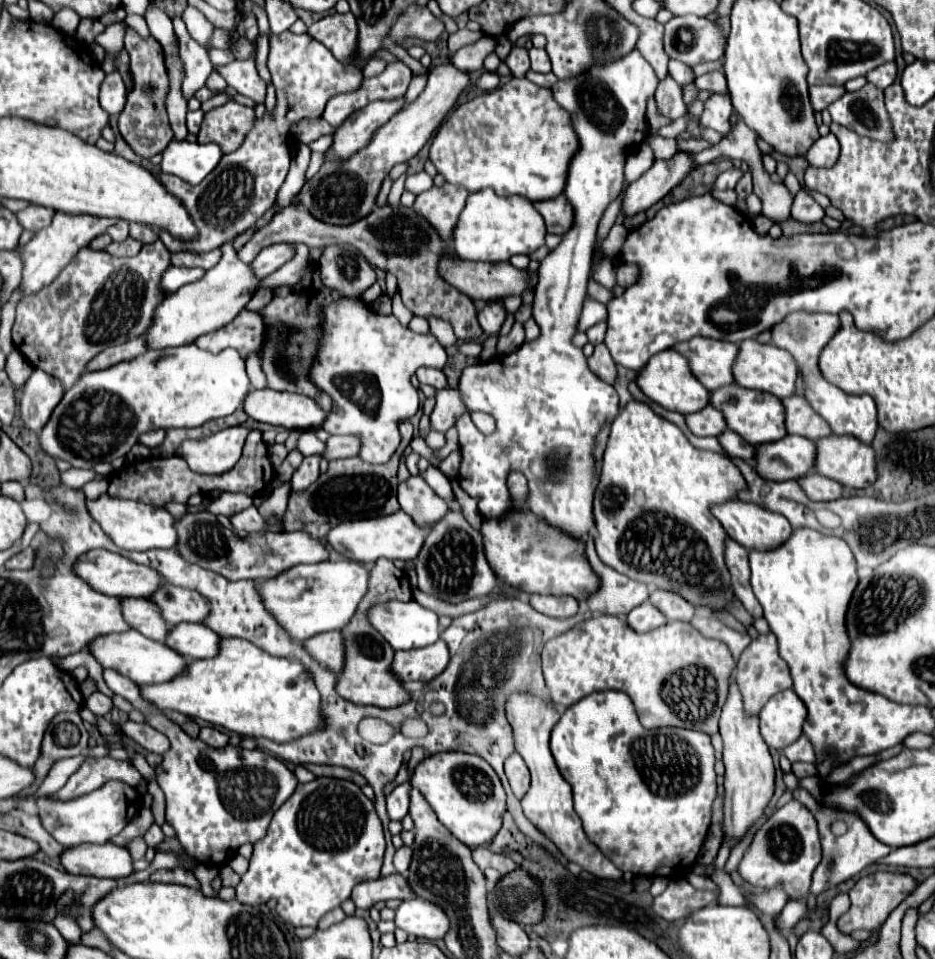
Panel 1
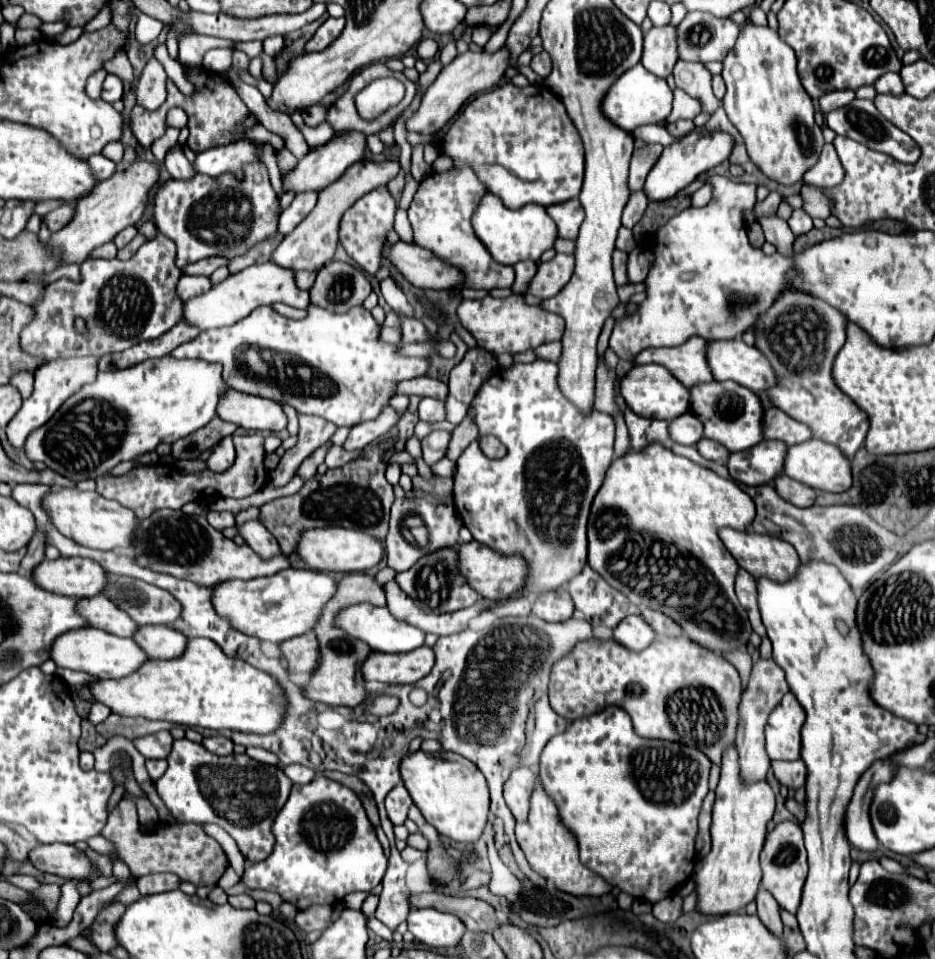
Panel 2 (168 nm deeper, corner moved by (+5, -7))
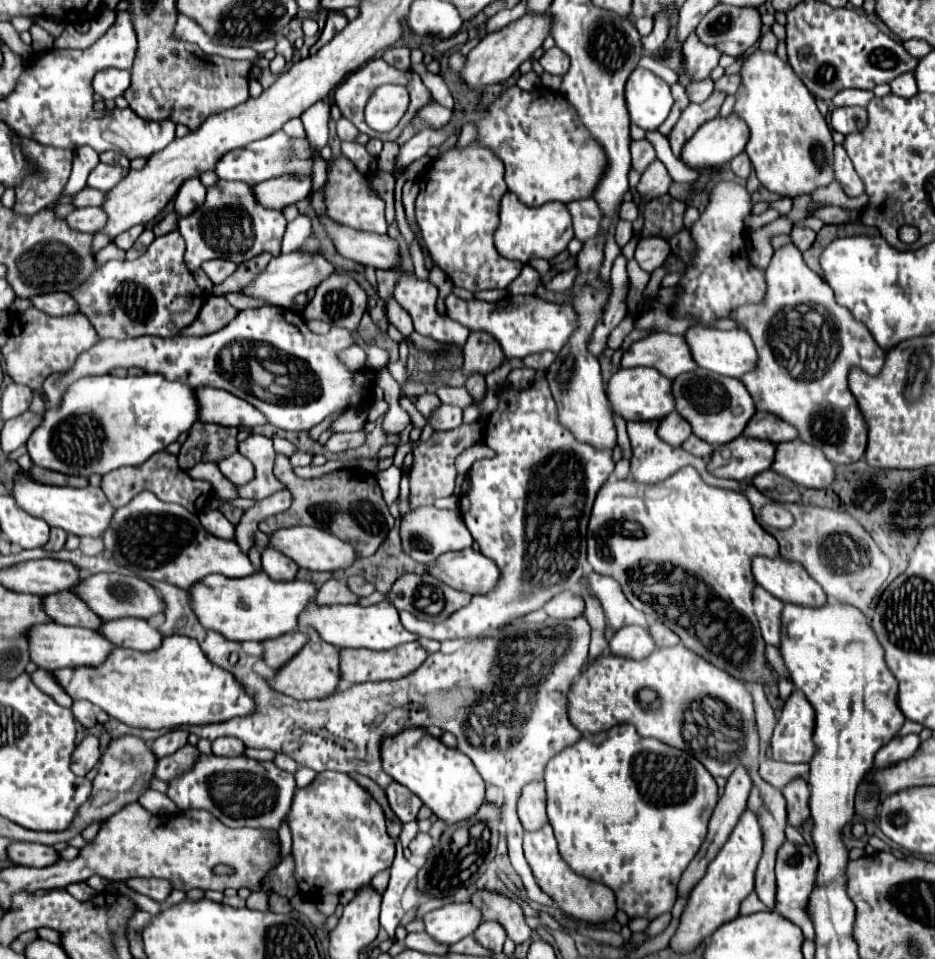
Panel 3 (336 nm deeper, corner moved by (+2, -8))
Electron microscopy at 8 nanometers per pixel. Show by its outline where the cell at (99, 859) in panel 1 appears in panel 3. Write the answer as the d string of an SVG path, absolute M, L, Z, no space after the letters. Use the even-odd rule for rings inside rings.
M14 842L10 846L10 860L22 866L46 868L60 862L60 852L46 844L32 844L32 842Z

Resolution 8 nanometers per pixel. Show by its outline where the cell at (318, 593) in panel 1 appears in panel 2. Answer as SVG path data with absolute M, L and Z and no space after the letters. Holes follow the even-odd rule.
M285 569L271 577L259 577L249 581L225 581L223 585L215 585L211 593L211 603L217 613L249 637L257 637L259 641L281 643L291 637L299 637L311 631L321 615L323 605L335 595L337 583L327 573L311 571L311 569Z

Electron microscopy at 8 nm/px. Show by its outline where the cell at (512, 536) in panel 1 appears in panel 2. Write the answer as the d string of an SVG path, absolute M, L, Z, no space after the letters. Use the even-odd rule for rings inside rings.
M477 541L459 545L459 569L463 569L463 577L467 577L467 583L471 585L471 589L475 589L481 597L491 601L509 599L515 593L521 593L527 579L527 563L523 561L523 557L499 555Z

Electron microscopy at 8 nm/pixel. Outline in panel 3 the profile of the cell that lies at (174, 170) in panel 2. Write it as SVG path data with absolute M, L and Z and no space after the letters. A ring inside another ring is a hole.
M188 178L176 192L176 200L174 200L176 210L180 214L190 214L194 206L200 206L204 202L204 196L206 196L206 188L202 186L200 178Z

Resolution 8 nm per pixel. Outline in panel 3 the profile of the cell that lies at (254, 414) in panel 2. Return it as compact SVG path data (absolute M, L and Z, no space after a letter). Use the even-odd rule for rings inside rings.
M198 388L198 402L202 406L202 422L220 426L256 428L268 424L266 416L250 402L218 388Z

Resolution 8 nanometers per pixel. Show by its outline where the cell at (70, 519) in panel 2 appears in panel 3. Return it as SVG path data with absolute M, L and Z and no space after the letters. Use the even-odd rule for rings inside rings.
M20 474L16 484L14 484L14 500L16 504L32 514L48 522L52 528L62 528L68 534L74 536L92 536L92 538L102 538L102 534L110 528L112 516L116 508L104 498L100 488L86 486L86 488L70 488L70 486L46 486L40 482L30 480L26 474Z

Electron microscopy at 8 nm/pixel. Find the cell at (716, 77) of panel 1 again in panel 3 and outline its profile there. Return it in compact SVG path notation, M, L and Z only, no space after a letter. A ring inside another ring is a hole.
M732 74L732 76L722 76L720 80L716 80L714 82L714 88L718 90L718 92L724 92L724 94L736 94L736 90L738 90L738 84L740 84L740 78L738 78L738 74Z

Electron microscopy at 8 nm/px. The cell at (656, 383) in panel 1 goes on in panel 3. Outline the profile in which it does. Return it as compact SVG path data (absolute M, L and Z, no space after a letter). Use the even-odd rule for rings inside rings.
M622 368L608 380L608 400L612 410L620 414L624 420L630 418L654 418L662 420L666 414L676 410L676 402L672 396L672 380L662 376L654 368Z

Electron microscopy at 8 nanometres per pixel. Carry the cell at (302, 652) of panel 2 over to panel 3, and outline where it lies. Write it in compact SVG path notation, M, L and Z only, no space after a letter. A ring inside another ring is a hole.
M298 630L284 634L282 638L274 638L274 642L262 642L266 648L264 662L272 670L280 670L304 648L306 642L308 642L308 636L304 632L298 632Z

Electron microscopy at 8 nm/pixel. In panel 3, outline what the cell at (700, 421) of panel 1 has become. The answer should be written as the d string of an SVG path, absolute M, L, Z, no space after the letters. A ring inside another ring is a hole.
M678 412L668 414L658 430L658 436L664 442L670 442L672 446L682 446L690 434L692 434L692 426Z

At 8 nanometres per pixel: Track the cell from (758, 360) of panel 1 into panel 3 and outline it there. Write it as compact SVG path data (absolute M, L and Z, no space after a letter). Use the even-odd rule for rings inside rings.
M694 326L694 330L688 330L686 342L690 342L690 350L694 350L694 360L700 368L716 372L720 376L730 376L730 378L742 378L744 374L756 370L758 364L758 354L756 348L750 340L750 334L744 330L702 330L702 326Z

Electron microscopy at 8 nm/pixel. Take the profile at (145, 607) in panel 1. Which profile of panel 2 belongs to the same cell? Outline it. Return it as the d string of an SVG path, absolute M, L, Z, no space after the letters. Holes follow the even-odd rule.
M105 595L79 599L79 609L83 609L83 617L91 621L91 627L99 627L119 637L133 637L137 631L137 623L117 605L113 605Z

